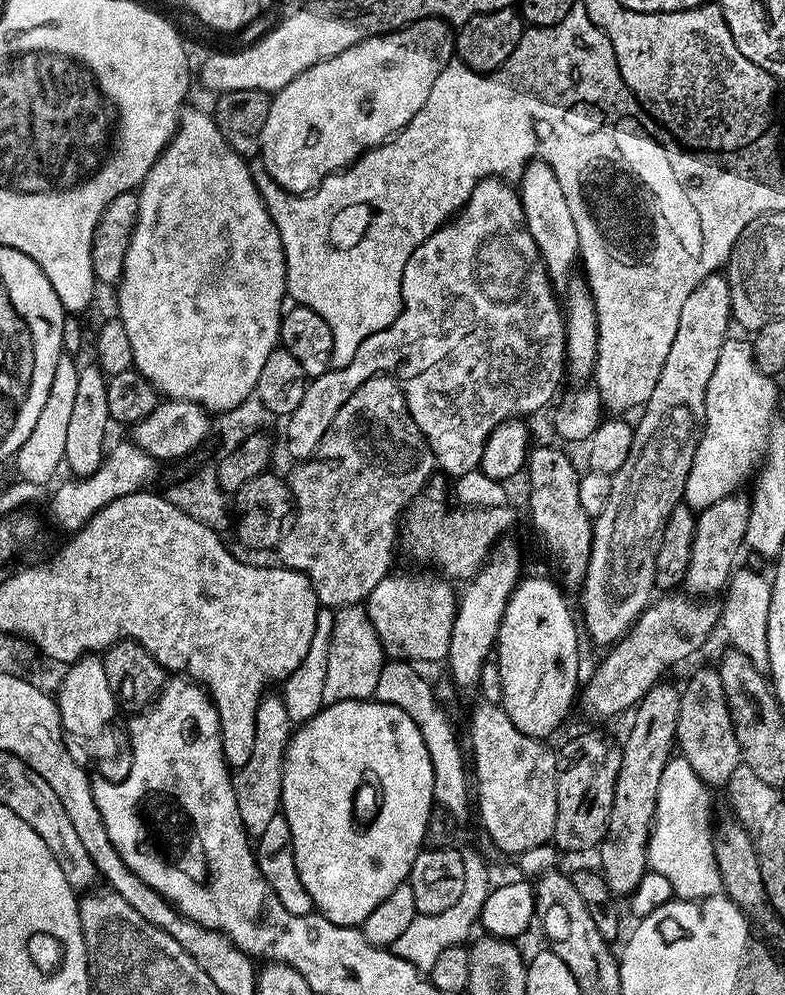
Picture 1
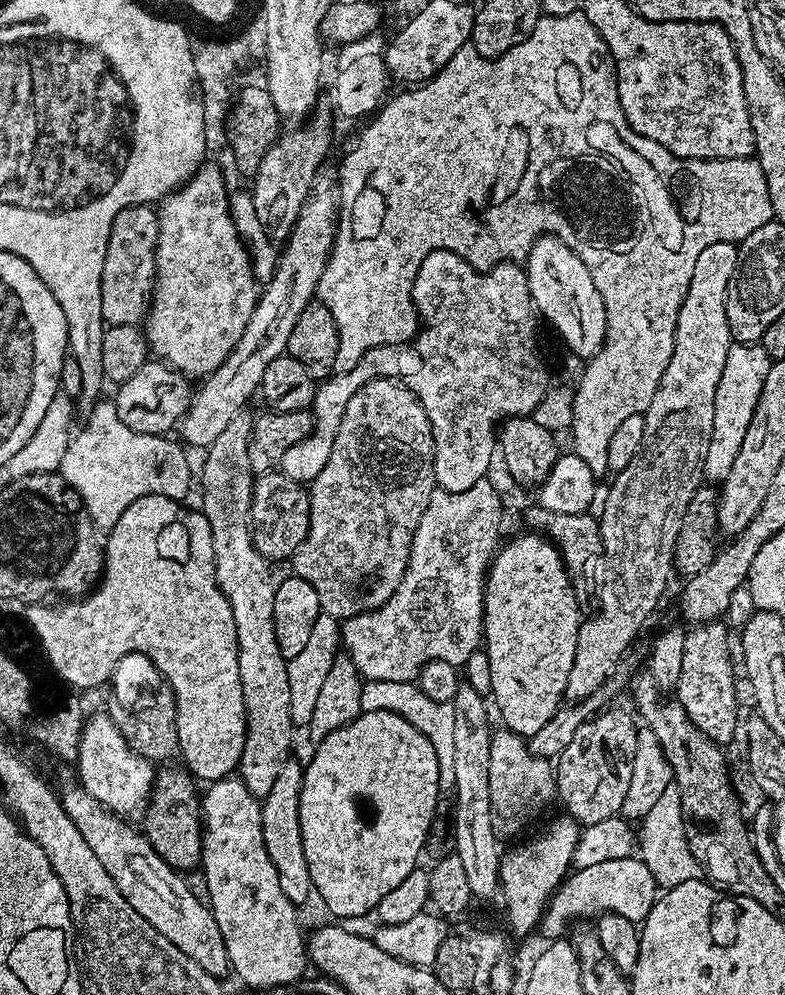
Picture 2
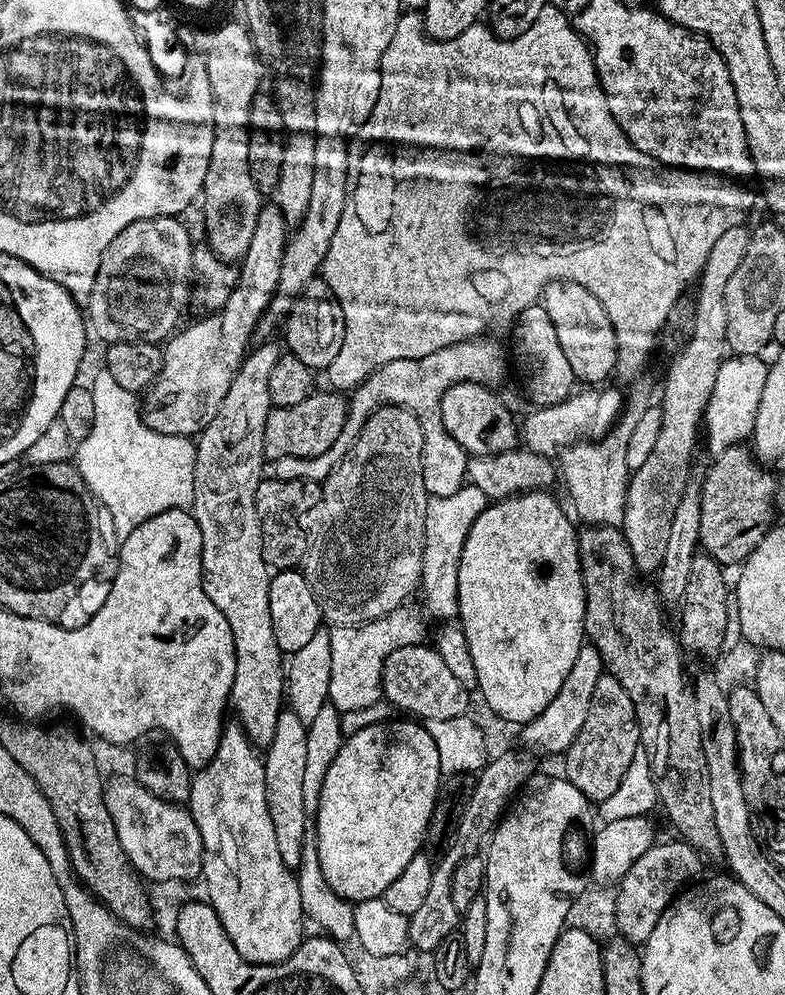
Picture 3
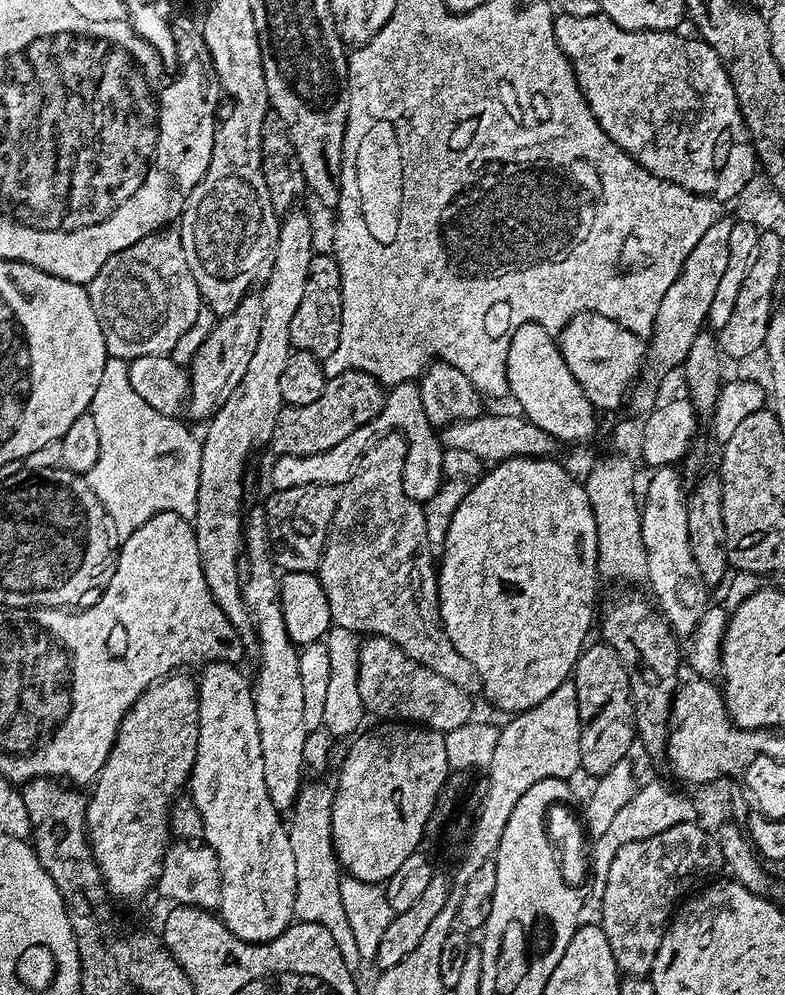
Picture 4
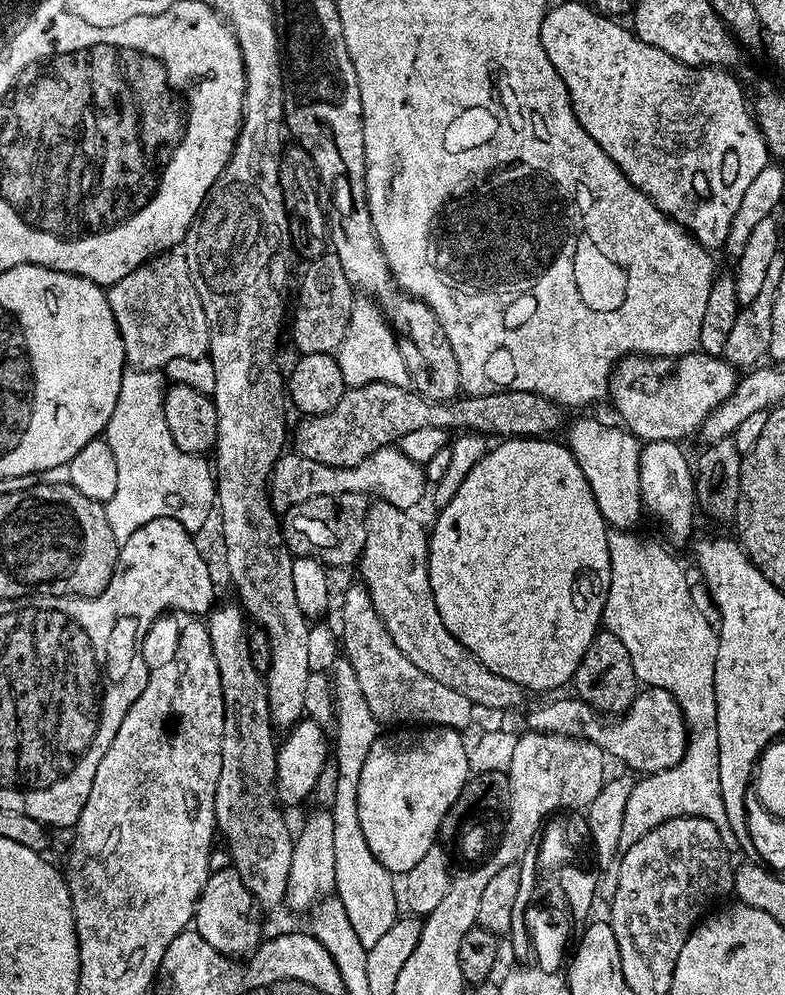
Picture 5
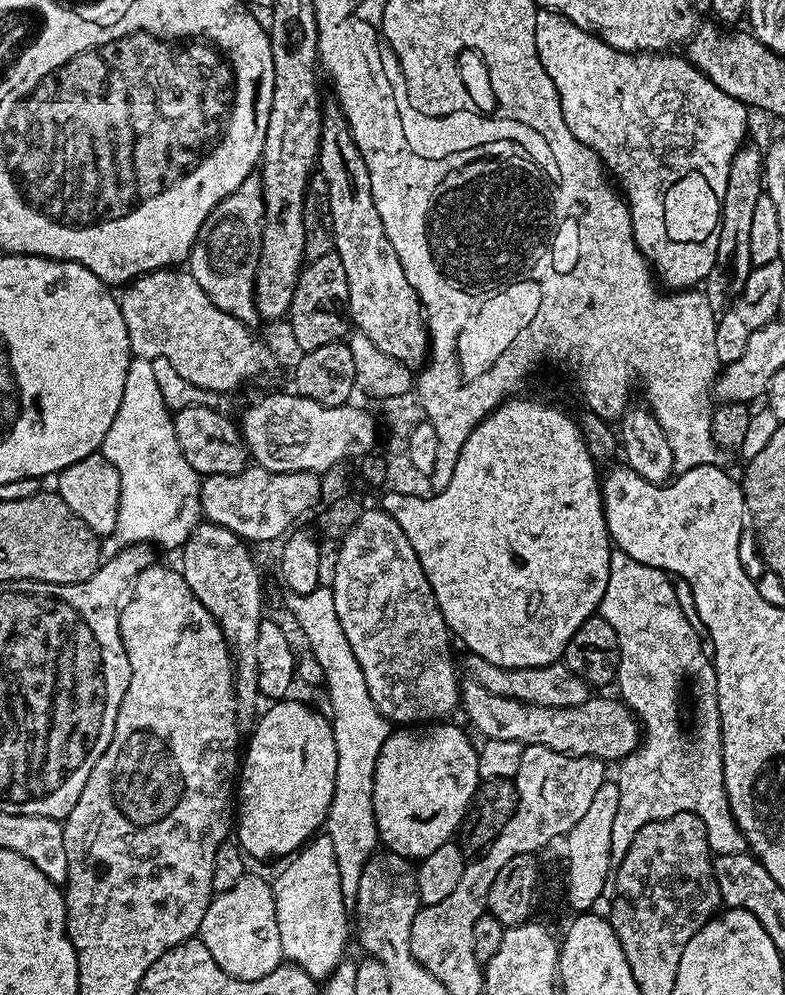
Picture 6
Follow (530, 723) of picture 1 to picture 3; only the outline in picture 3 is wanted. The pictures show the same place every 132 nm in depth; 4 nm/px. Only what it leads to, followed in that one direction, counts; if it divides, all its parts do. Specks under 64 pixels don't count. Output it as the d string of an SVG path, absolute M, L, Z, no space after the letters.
M548 490L522 492L520 495L508 496L489 503L487 508L474 518L474 526L470 526L470 534L466 534L466 546L462 546L462 558L458 566L458 623L466 634L466 646L470 646L470 658L474 658L474 670L478 670L476 688L489 702L491 709L502 718L509 719L521 726L529 724L554 699L554 694L566 682L566 674L570 674L570 666L574 666L574 658L578 658L578 650L586 643L584 635L584 583L580 569L580 537L573 517L564 513L564 508L552 497Z

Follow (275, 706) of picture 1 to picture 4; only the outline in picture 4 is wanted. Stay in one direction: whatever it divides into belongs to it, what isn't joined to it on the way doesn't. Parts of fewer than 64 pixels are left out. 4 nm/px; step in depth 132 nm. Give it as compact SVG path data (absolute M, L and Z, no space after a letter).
M280 230L276 252L272 255L270 271L263 281L264 314L262 330L258 330L258 346L254 346L254 354L246 366L246 374L242 374L242 382L234 389L234 394L216 411L215 416L207 421L208 433L202 436L202 466L198 474L198 506L196 507L196 541L202 574L206 578L206 586L214 598L214 602L226 614L226 618L236 628L245 649L257 647L256 630L252 626L252 613L243 600L241 588L242 553L245 551L244 534L246 521L246 505L244 506L244 467L252 456L255 448L269 443L274 434L274 422L278 422L280 409L285 407L282 398L282 369L286 366L286 358L294 351L290 342L290 322L302 302L302 294L306 291L306 278L310 274L310 262L314 255L312 249L314 230Z

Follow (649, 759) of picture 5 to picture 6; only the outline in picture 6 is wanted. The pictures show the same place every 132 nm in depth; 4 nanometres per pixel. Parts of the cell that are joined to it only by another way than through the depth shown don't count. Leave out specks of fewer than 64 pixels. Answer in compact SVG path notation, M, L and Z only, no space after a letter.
M476 680L463 681L460 690L462 712L487 740L509 740L523 746L533 744L561 752L567 756L593 756L596 760L619 762L636 749L642 739L637 717L619 699L607 700L593 695L582 706L534 706L514 698L490 694Z

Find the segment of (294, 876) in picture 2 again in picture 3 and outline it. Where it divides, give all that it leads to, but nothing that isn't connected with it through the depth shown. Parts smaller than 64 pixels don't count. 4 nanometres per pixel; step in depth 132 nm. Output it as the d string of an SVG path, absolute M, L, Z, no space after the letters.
M281 710L278 714L278 726L274 729L274 742L270 742L266 751L263 753L264 762L264 781L266 782L266 806L270 810L270 822L274 822L274 839L278 842L278 851L282 854L282 862L286 862L286 866L296 870L299 863L302 862L302 850L305 836L310 832L310 817L306 814L306 802L302 802L302 781L306 779L306 734L308 733L308 725L303 724L298 715L289 710Z

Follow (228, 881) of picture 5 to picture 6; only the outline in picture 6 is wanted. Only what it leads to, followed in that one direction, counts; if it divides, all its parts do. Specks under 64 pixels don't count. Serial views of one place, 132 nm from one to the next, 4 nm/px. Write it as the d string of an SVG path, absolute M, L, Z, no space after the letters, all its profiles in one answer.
M246 874L238 878L230 890L215 893L202 918L198 939L204 943L206 950L210 950L210 958L218 962L224 975L230 979L266 978L266 974L280 967L284 955L282 942L278 938L272 884L260 876Z

